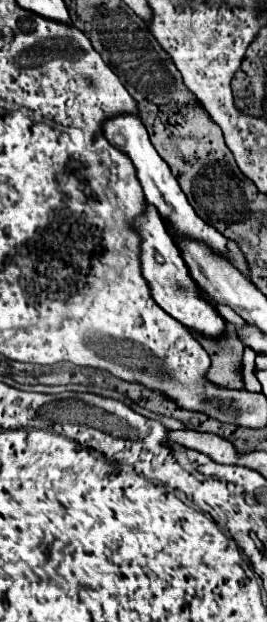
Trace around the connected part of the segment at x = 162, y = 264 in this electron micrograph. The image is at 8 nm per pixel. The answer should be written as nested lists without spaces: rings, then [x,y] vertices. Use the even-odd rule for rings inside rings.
[[[147,206],[147,210],[135,220],[133,226],[141,234],[141,272],[151,286],[151,296],[155,298],[155,302],[189,330],[195,330],[211,340],[223,338],[227,320],[217,312],[217,308],[209,300],[203,298],[201,288],[191,278],[187,264],[183,262],[179,248],[175,246],[171,234],[167,232],[159,212],[153,206]]]

